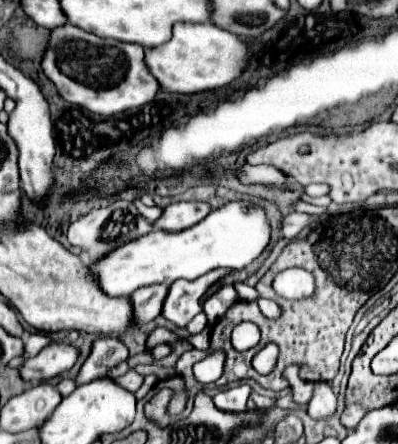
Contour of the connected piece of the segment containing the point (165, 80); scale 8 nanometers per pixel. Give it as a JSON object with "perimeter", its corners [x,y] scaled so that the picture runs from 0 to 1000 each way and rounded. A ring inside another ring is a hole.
{"perimeter":[[[442,52],[432,70],[432,88],[402,106],[367,110],[367,146],[377,164],[397,178],[412,205],[432,209],[503,209],[503,205],[528,205],[528,200],[553,200],[618,160],[618,142],[628,137],[628,101],[593,83],[578,79],[578,70],[563,70],[533,52]]]}

